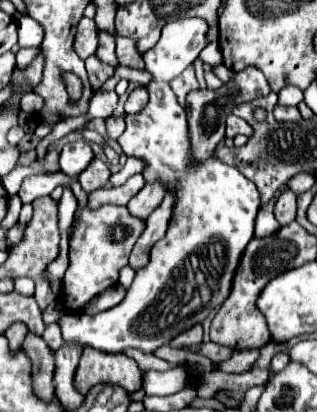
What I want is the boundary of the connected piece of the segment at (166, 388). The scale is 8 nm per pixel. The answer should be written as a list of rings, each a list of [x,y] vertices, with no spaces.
[[[178,367],[165,372],[147,370],[143,372],[143,390],[147,396],[169,396],[185,388],[187,373]]]

